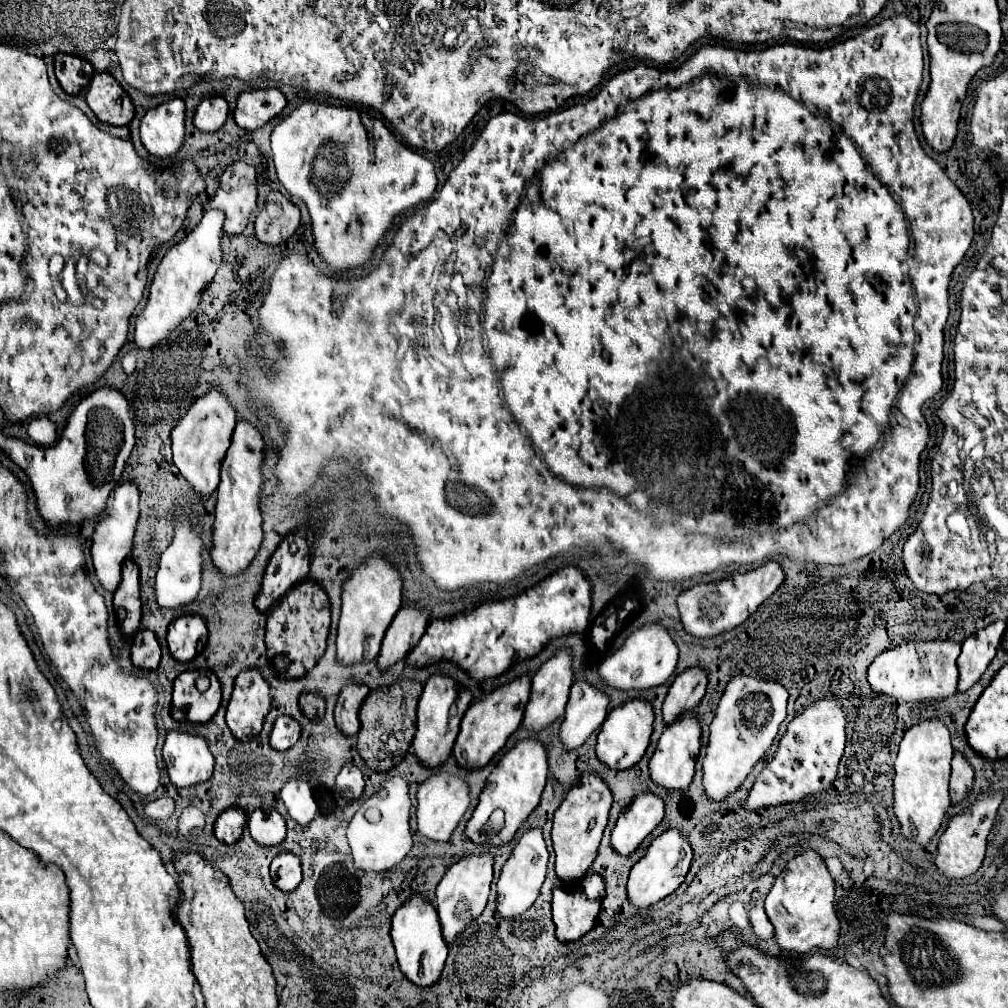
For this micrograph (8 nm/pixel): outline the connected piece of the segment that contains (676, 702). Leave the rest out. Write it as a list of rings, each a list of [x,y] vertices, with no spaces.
[[[687,669],[675,677],[663,703],[665,725],[675,723],[681,715],[691,713],[703,699],[707,687],[707,673],[703,669]]]

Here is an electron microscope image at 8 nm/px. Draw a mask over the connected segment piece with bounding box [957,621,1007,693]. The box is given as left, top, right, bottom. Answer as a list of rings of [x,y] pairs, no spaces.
[[[995,621],[965,639],[959,661],[957,661],[959,665],[959,689],[957,691],[959,693],[971,689],[981,679],[981,675],[985,673],[985,669],[995,657],[995,651],[997,651],[997,645],[1001,641],[1005,627],[1007,627],[1005,621]]]

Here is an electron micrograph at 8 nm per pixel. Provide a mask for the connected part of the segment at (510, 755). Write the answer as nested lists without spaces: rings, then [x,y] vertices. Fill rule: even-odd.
[[[535,739],[519,741],[513,749],[509,749],[497,767],[491,771],[489,781],[485,789],[479,795],[479,803],[467,821],[467,827],[463,829],[463,837],[475,845],[481,847],[501,847],[513,839],[517,829],[523,825],[523,821],[531,815],[531,811],[539,805],[539,797],[543,793],[547,779],[547,753],[543,753],[543,745]],[[495,809],[503,809],[505,813],[505,827],[493,829],[489,825],[489,817]]]

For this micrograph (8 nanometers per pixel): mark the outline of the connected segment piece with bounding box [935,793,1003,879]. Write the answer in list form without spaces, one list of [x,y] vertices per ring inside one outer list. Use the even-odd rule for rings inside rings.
[[[983,793],[981,799],[977,799],[971,807],[969,813],[963,815],[955,815],[949,823],[949,827],[945,829],[945,833],[939,839],[939,851],[937,851],[937,859],[935,865],[937,869],[949,877],[949,879],[961,879],[967,875],[973,875],[983,859],[985,859],[985,849],[987,849],[987,835],[995,823],[995,815],[997,815],[997,807],[1001,805],[1001,793]]]

